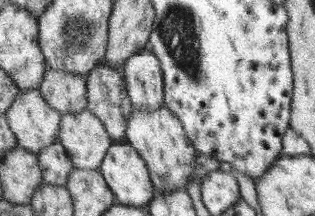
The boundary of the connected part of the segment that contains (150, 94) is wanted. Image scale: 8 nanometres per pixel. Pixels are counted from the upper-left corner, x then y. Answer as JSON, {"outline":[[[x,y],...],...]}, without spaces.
{"outline":[[[144,48],[122,67],[133,108],[152,111],[165,104],[165,76],[160,58]]]}

